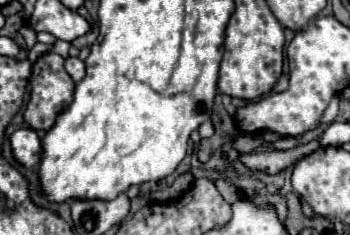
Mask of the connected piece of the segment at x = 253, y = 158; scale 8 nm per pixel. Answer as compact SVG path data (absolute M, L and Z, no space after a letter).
M312 140L308 144L296 146L292 150L266 150L266 152L250 152L250 154L240 154L240 162L250 168L250 170L260 170L266 174L278 174L286 170L288 166L296 164L300 158L312 154L316 148L320 148L318 140Z

